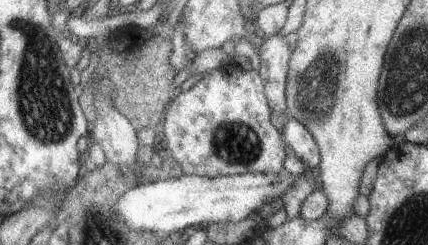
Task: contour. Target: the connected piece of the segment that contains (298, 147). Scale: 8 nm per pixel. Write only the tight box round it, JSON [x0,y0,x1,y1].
[281,117,319,170]

